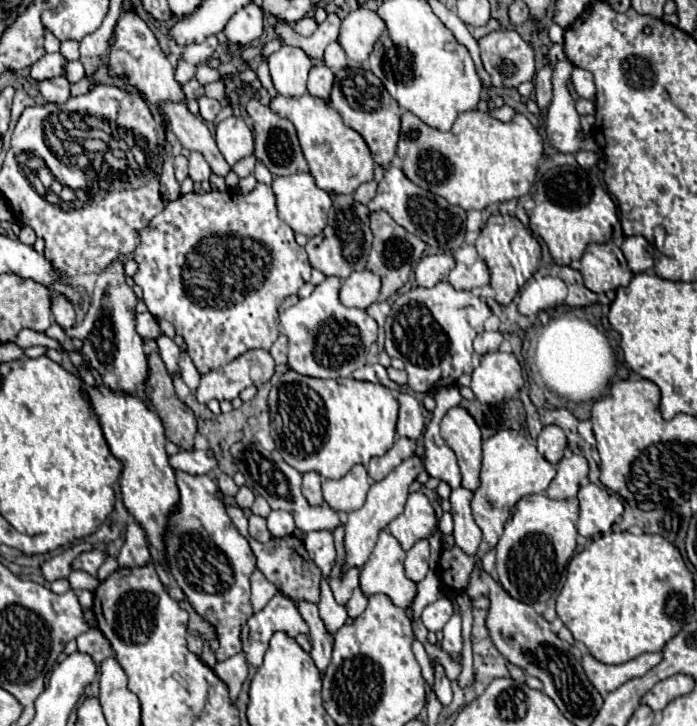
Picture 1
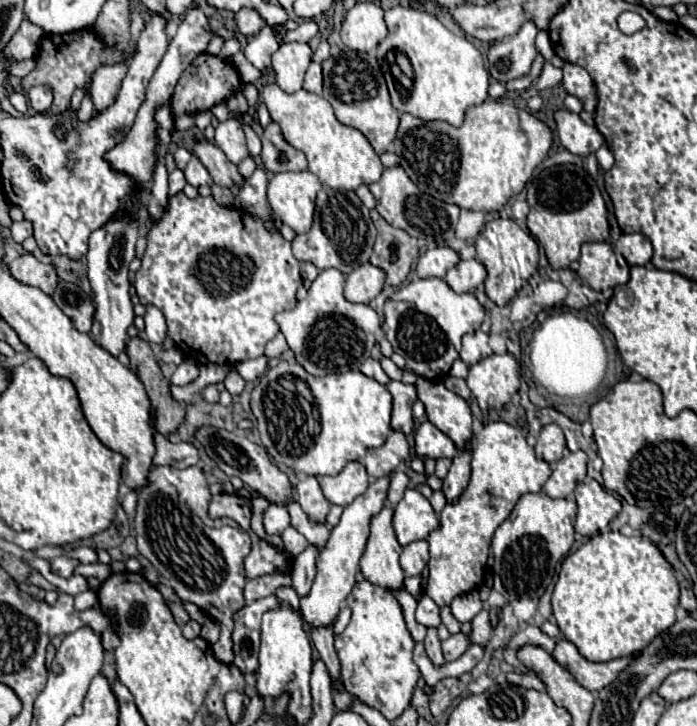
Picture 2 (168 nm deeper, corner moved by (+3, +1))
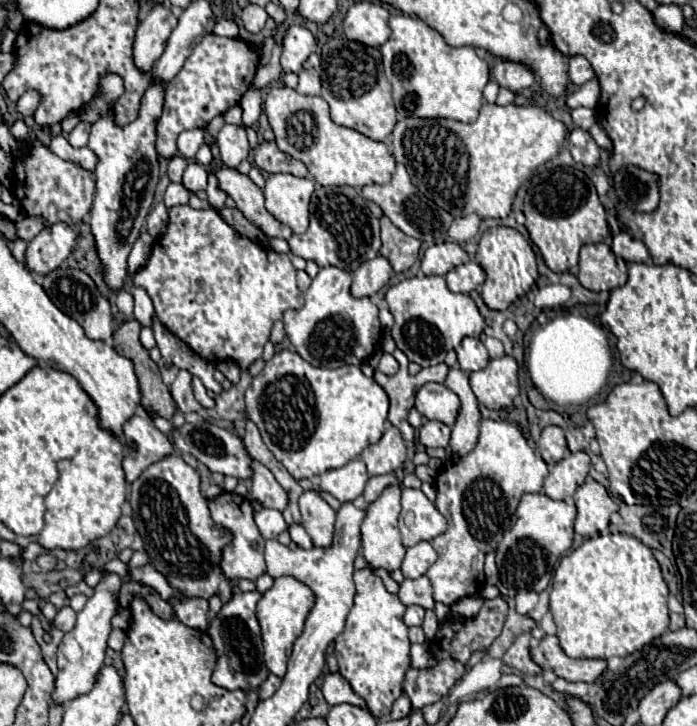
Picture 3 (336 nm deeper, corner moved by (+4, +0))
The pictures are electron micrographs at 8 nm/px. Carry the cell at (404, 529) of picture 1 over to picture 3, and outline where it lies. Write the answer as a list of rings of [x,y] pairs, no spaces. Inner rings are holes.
[[[402,488],[402,512],[398,518],[402,544],[414,546],[422,540],[432,540],[446,530],[446,518],[424,496],[422,490]]]

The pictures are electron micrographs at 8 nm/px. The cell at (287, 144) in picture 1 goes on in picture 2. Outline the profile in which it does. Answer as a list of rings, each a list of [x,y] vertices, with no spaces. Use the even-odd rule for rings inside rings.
[[[271,123],[269,127],[265,127],[265,133],[261,137],[263,143],[263,151],[261,151],[261,159],[265,169],[269,169],[271,173],[279,173],[279,171],[305,171],[307,169],[307,159],[301,151],[293,149],[279,131],[277,123]]]

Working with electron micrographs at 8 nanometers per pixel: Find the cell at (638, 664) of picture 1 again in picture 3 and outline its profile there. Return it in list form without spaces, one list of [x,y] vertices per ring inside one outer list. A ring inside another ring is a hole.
[[[544,636],[538,648],[532,650],[532,658],[538,666],[550,668],[556,676],[568,682],[596,682],[608,668],[606,660],[586,660],[570,658],[558,644],[558,636]]]

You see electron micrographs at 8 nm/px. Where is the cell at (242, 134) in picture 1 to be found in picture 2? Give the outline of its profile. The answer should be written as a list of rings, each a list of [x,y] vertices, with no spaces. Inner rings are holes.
[[[229,117],[225,123],[219,123],[219,127],[215,129],[215,145],[235,165],[241,163],[245,157],[249,157],[245,133],[241,129],[241,123],[235,117]]]

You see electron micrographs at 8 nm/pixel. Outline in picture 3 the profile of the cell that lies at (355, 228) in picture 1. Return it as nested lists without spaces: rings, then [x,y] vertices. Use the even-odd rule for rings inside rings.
[[[316,186],[310,202],[310,228],[304,234],[292,234],[288,240],[290,252],[304,260],[314,260],[318,266],[336,266],[354,272],[360,264],[378,256],[380,224],[368,210],[366,200],[350,186]]]

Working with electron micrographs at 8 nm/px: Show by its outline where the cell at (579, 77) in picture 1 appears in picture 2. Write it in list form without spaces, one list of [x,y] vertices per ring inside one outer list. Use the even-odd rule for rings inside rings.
[[[565,63],[563,65],[563,87],[567,93],[579,97],[585,105],[585,111],[595,111],[597,105],[597,95],[595,95],[595,85],[589,73],[575,63]]]

